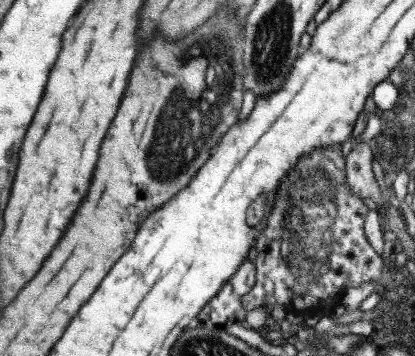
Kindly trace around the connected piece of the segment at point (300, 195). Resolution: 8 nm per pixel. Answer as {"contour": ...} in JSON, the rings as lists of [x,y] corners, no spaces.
{"contour":[[[340,147],[315,149],[301,157],[289,169],[278,186],[271,205],[265,228],[254,238],[255,258],[254,285],[241,297],[241,306],[246,311],[262,307],[270,316],[273,306],[282,306],[289,313],[305,317],[313,313],[331,315],[333,309],[348,288],[361,283],[373,283],[378,291],[379,280],[387,274],[382,260],[376,255],[363,235],[363,222],[371,205],[350,192],[345,184],[344,159]]]}

